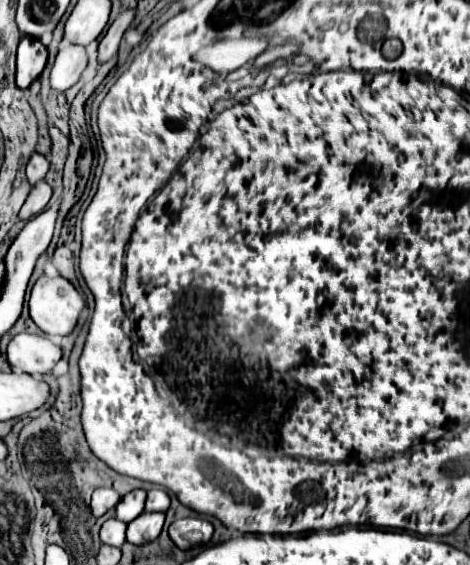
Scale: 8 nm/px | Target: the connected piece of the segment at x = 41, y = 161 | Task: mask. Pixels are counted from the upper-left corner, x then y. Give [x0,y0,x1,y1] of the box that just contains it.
[26,152,50,184]

